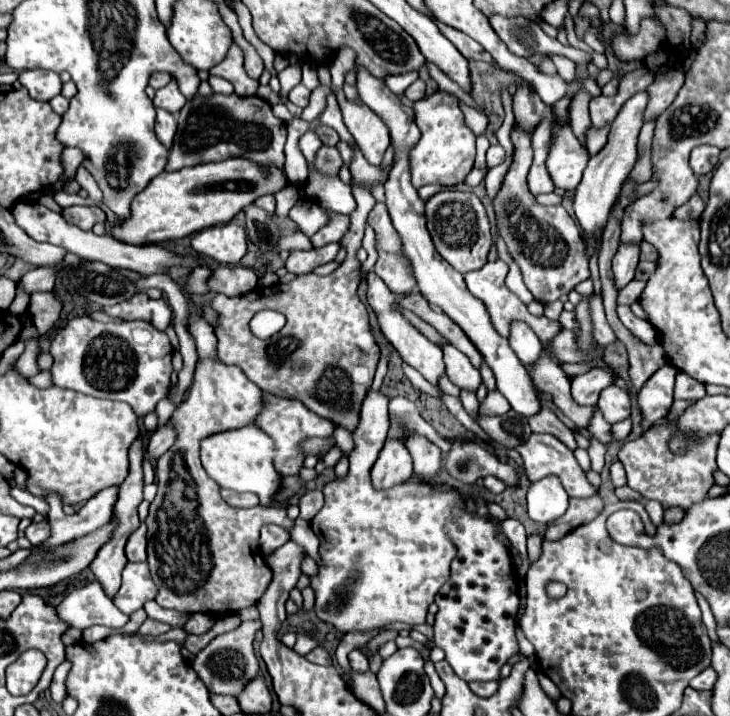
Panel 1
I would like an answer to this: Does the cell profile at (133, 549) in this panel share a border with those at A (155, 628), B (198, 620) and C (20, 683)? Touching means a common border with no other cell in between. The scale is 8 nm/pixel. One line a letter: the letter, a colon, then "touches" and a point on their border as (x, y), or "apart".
A: apart
B: apart
C: apart

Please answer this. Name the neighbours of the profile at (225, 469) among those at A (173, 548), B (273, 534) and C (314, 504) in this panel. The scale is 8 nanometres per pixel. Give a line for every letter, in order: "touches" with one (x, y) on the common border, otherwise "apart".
A: touches (199, 451)
B: apart
C: apart

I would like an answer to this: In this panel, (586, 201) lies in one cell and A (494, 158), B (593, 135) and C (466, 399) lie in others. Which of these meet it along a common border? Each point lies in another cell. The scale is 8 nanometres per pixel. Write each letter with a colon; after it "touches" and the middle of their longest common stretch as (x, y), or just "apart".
A: apart
B: touches (606, 141)
C: apart

